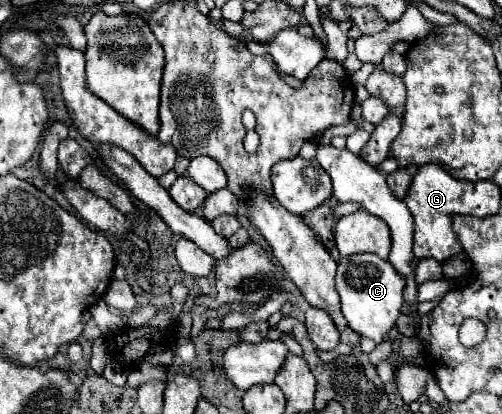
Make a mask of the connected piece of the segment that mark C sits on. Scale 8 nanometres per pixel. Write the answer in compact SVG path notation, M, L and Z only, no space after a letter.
M355 254L353 258L339 260L335 286L341 296L341 310L347 318L347 324L359 336L371 338L377 344L383 342L383 334L393 328L401 314L405 288L403 276L399 276L387 260L377 258L377 254Z

